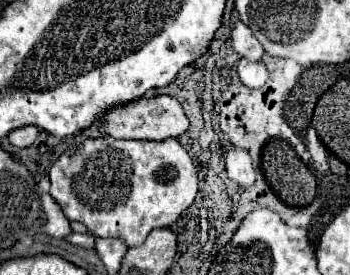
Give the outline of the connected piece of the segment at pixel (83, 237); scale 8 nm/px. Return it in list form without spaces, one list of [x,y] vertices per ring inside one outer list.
[[[71,234],[67,240],[69,240],[71,244],[81,246],[81,248],[93,248],[93,246],[95,246],[95,238],[89,236],[89,234]]]

